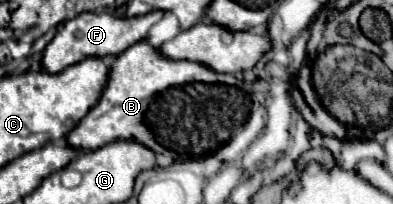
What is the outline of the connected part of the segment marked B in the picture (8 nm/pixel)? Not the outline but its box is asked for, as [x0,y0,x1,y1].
[68,42,250,162]

